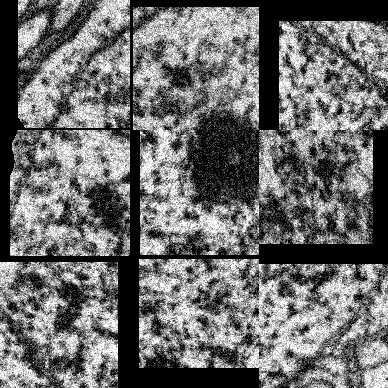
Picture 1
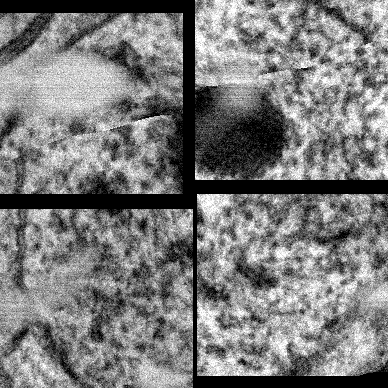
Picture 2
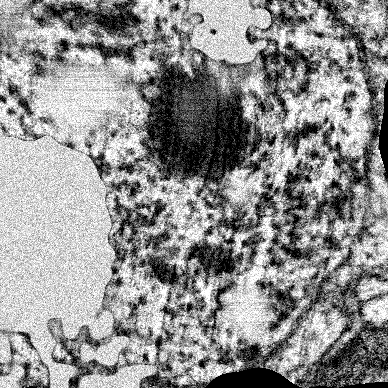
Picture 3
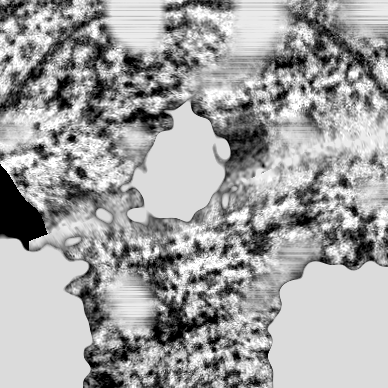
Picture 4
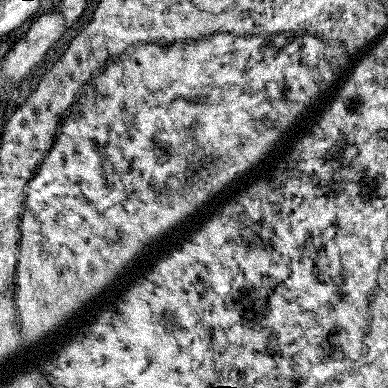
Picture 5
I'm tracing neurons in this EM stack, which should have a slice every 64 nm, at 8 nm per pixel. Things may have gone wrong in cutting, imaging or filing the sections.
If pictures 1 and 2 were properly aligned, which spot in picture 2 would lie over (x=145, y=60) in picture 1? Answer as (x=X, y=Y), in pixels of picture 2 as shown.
(x=108, y=57)

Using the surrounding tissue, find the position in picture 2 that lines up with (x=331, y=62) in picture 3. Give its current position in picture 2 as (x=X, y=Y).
(x=387, y=77)

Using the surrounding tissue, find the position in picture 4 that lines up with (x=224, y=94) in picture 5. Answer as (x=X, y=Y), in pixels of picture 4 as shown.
(x=203, y=62)

